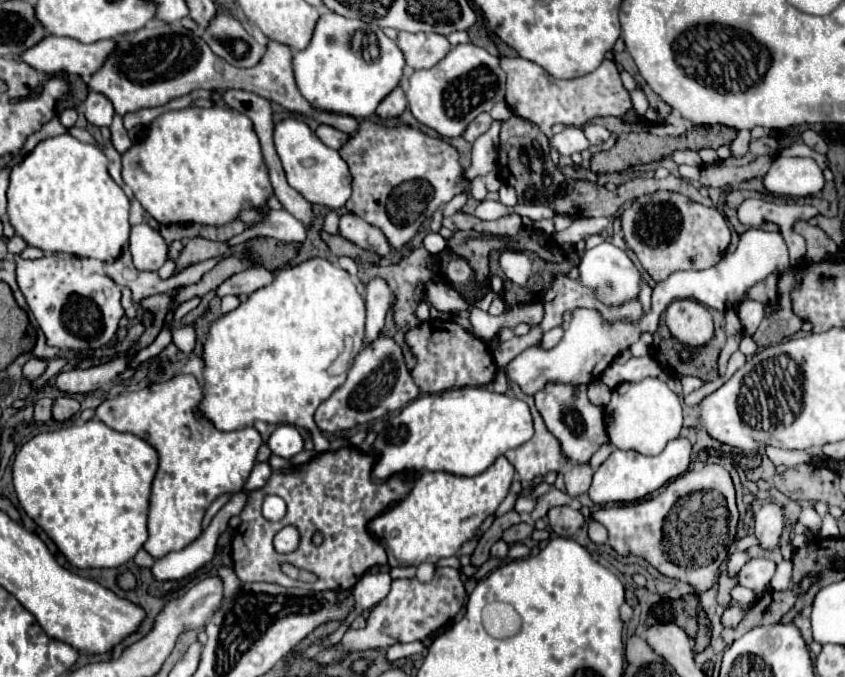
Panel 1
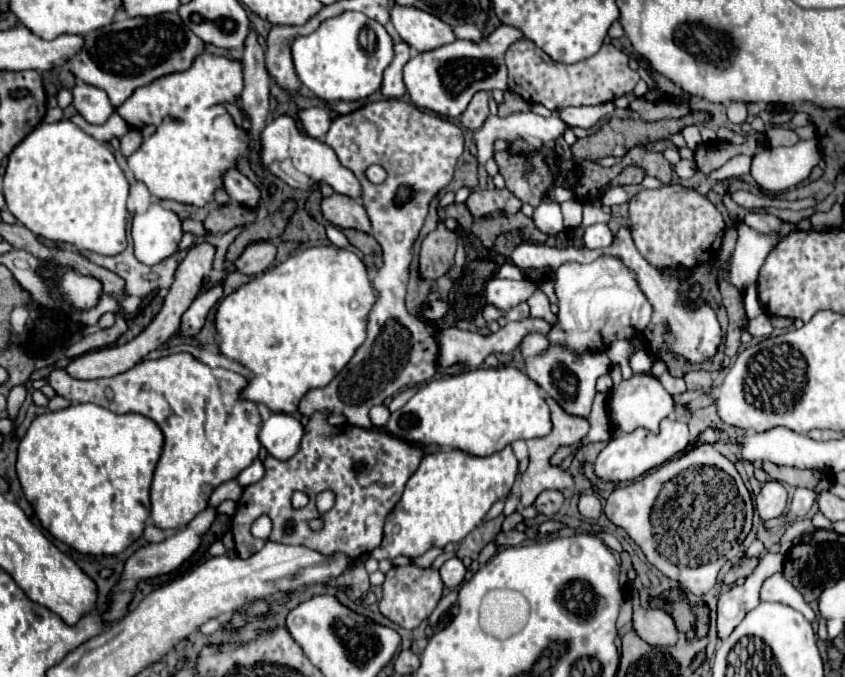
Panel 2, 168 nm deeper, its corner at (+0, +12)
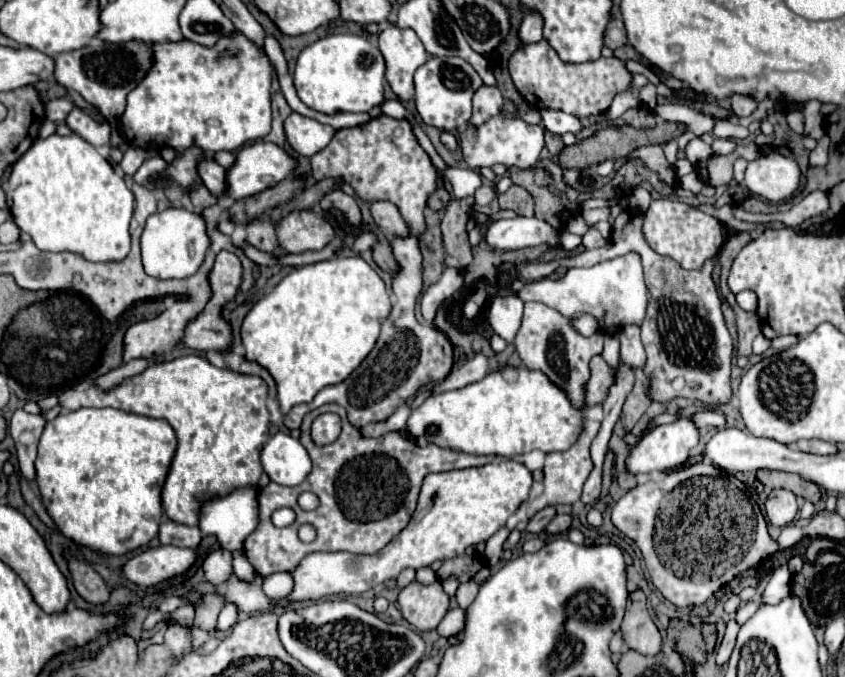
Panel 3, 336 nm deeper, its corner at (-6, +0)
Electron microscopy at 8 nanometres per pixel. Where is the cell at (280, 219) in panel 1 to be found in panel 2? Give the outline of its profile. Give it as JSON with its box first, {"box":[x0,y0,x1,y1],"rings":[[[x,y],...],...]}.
{"box":[223,169,261,205],"rings":[[[227,169],[223,173],[223,189],[231,201],[245,201],[245,205],[257,205],[257,201],[261,201],[261,193],[255,183],[251,183],[237,169]]]}

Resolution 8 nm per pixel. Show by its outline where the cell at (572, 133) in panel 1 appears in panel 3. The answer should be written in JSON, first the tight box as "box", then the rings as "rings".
{"box":[459,115,545,169],"rings":[[[495,115],[479,127],[467,127],[465,131],[461,131],[459,147],[471,169],[493,167],[497,163],[501,163],[505,167],[515,165],[519,169],[531,169],[531,167],[535,167],[535,161],[539,159],[539,153],[545,147],[545,127],[529,125],[521,119],[503,119],[503,117]]]}

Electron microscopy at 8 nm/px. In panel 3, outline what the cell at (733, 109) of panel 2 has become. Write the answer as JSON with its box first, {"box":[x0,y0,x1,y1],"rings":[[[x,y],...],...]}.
{"box":[731,95,757,117],"rings":[[[733,95],[731,97],[731,107],[733,107],[733,113],[737,117],[749,117],[755,111],[757,101],[751,99],[751,97],[745,97],[745,95]]]}

